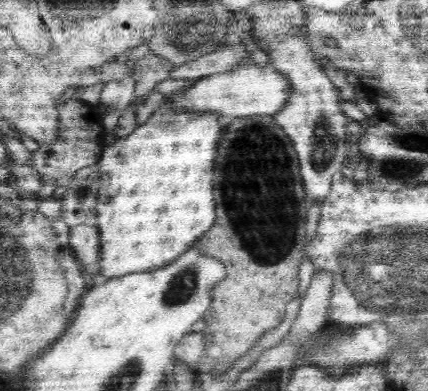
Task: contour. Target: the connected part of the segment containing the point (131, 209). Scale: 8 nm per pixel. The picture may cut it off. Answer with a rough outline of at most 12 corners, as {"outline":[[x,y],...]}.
{"outline":[[168,100],[99,158],[91,275],[155,271],[215,223],[216,113]]}

